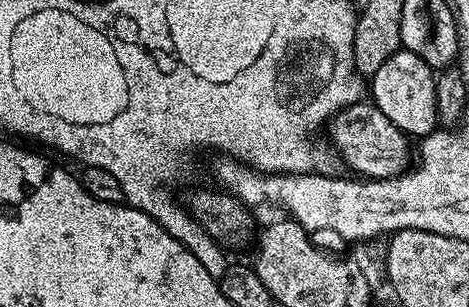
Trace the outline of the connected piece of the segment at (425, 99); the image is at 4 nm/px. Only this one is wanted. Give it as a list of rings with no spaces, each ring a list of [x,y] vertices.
[[[405,49],[392,53],[392,57],[388,57],[388,61],[384,61],[384,65],[380,65],[380,69],[376,69],[376,73],[369,76],[368,95],[378,106],[380,113],[384,113],[384,117],[388,117],[388,121],[392,121],[392,125],[396,125],[408,137],[430,135],[439,126],[436,71],[427,65],[424,57],[416,57],[416,53]]]

